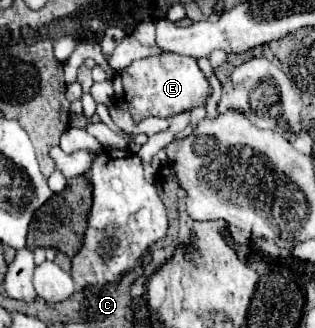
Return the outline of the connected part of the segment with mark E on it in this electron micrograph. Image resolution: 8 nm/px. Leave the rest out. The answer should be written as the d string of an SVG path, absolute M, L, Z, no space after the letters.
M162 53L136 59L126 69L120 69L116 75L120 77L118 85L122 85L120 93L122 101L126 103L124 107L126 111L130 111L136 123L140 123L146 117L174 117L194 107L202 107L212 95L210 83L198 67L198 61L194 57L184 57L176 53Z

